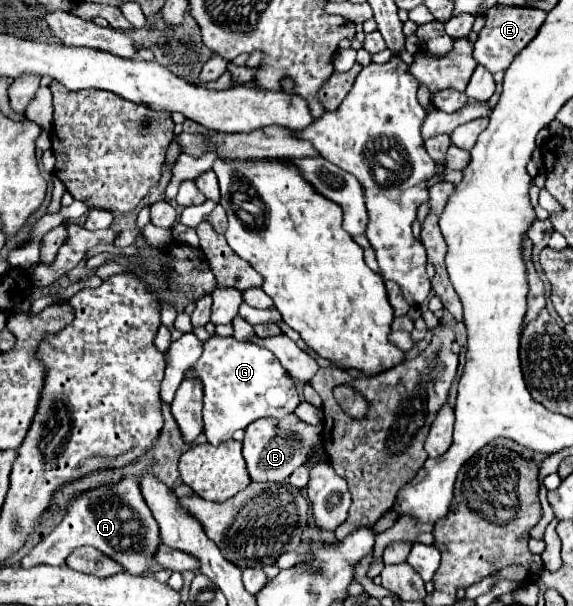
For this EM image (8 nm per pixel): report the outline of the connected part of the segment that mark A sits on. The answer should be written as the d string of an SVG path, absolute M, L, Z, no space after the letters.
M124 478L114 486L102 486L96 488L76 500L70 502L68 512L60 526L52 534L48 534L44 540L40 540L28 556L22 558L20 566L32 568L38 564L48 566L60 566L66 562L70 552L80 546L94 546L100 552L108 554L112 560L124 566L130 574L144 574L146 568L150 568L152 554L156 552L160 542L156 520L152 518L152 512L148 510L140 486L134 478Z

